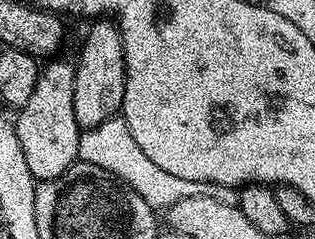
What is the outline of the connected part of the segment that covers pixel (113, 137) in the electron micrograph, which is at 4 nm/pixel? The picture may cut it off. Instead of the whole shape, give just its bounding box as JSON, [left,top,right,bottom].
[78,118,240,210]

